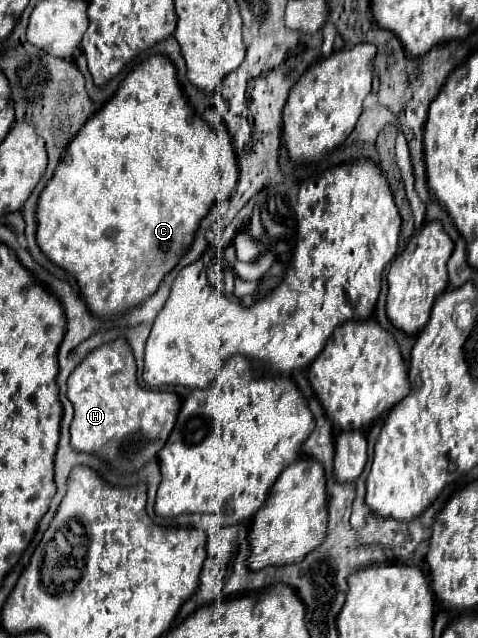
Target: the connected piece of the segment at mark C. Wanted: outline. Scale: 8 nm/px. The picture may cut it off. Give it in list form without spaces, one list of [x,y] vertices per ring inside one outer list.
[[[151,55],[123,79],[117,93],[69,143],[37,203],[37,245],[47,259],[77,279],[93,315],[119,317],[157,291],[163,277],[189,251],[199,221],[215,203],[231,197],[237,179],[229,133],[211,129],[185,101],[173,63],[165,55]]]

